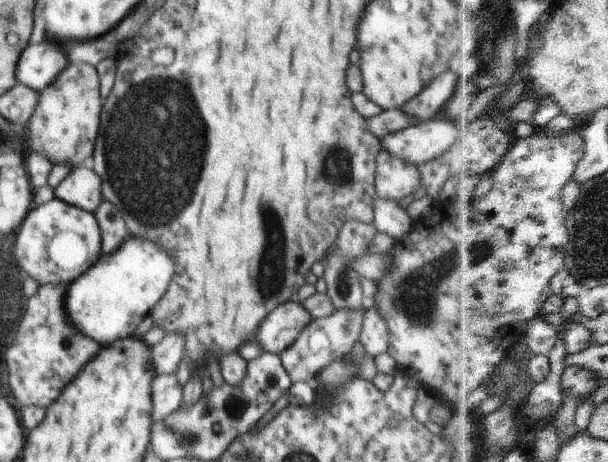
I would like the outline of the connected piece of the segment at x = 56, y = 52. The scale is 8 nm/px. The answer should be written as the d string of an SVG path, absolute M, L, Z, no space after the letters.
M45 37L42 43L30 45L22 51L16 67L18 83L41 92L69 66L62 44Z

